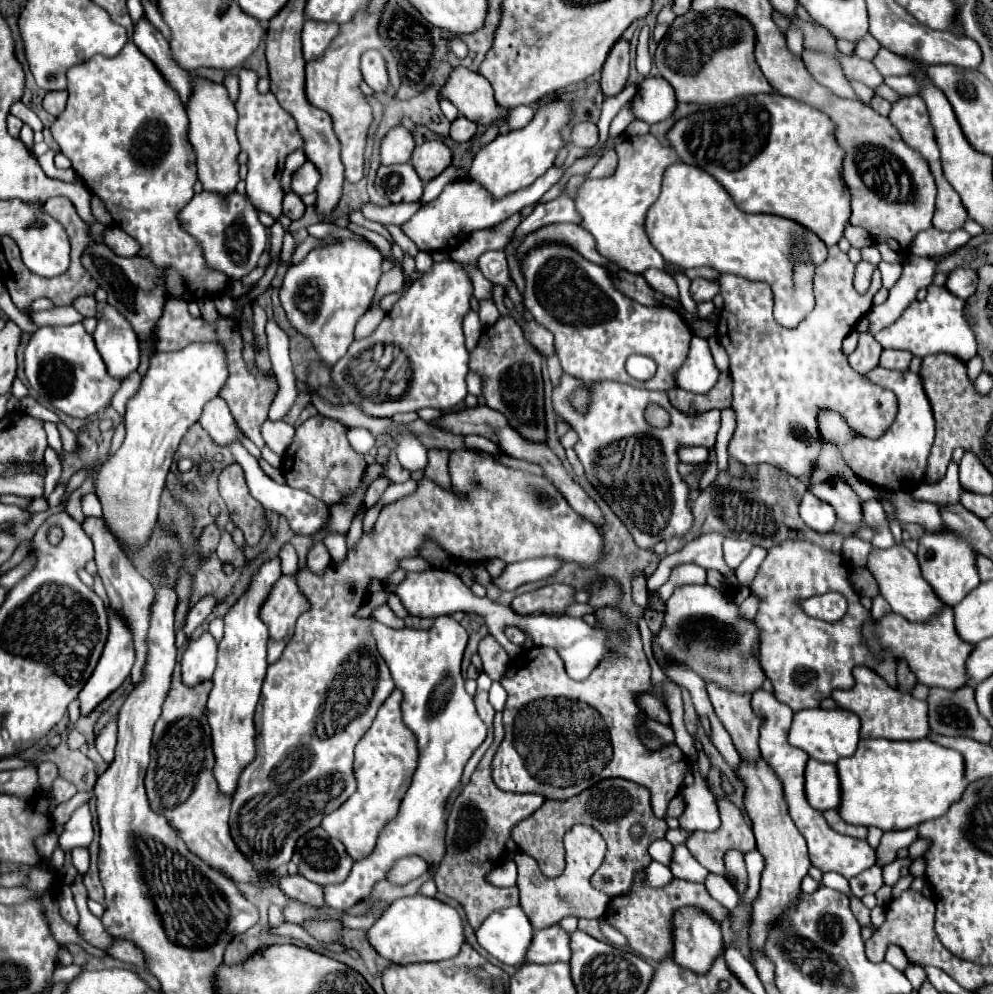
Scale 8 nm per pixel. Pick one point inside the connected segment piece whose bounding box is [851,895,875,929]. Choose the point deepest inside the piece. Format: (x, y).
(859, 910)

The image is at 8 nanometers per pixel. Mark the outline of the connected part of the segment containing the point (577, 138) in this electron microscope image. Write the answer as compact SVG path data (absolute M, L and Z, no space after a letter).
M577 123L571 129L571 143L583 149L593 147L599 141L599 131L595 123Z

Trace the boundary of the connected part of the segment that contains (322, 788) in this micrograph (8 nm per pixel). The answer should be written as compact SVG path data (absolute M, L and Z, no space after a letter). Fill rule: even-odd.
M469 449L451 453L449 475L453 491L445 491L431 479L423 477L413 495L383 507L373 529L363 533L359 543L347 551L347 557L337 565L329 565L323 575L315 575L309 567L297 571L299 589L311 607L297 619L295 633L281 659L267 667L267 677L254 717L257 759L241 773L229 819L233 841L241 853L253 861L257 871L273 873L281 863L289 863L297 839L305 835L305 831L319 827L325 813L341 807L341 803L345 803L357 789L353 775L353 749L371 727L377 709L395 689L389 667L381 659L377 645L373 643L373 635L369 635L367 629L375 619L355 617L355 611L369 597L369 585L373 579L385 581L399 569L401 559L417 557L425 539L433 539L453 559L473 565L485 563L493 557L499 557L505 563L515 563L543 555L557 555L563 561L593 565L601 555L603 539L599 531L575 511L571 519L567 499L559 495L557 487L553 487L545 475L533 475L529 471L507 467L491 453ZM307 785L311 785L311 797L293 797Z

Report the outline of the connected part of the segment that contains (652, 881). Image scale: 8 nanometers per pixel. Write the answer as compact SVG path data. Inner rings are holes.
M654 860L643 873L645 873L643 885L647 885L647 887L665 887L667 883L673 881L673 873L671 873L671 869Z

